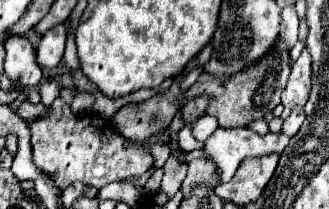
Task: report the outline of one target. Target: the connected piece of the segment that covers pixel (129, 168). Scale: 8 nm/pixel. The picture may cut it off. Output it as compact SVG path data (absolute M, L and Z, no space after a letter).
M57 97L45 117L37 117L29 123L33 161L39 169L51 173L61 189L67 189L75 181L101 189L107 183L123 180L125 177L139 177L153 167L153 157L143 147L123 147L125 139L109 119L93 113L85 117L73 113L69 115L69 111L71 109L65 99Z

